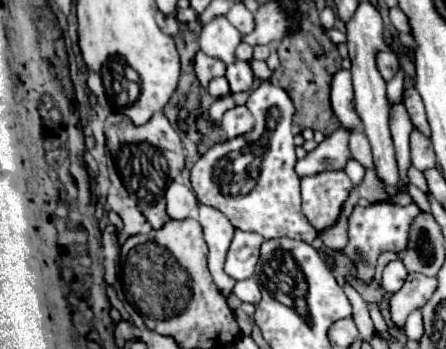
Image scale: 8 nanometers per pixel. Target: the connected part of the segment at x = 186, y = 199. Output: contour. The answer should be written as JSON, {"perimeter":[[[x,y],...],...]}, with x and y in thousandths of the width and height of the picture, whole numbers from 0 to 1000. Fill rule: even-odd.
{"perimeter":[[[388,519],[379,530],[370,570],[374,570],[374,616],[383,628],[419,628],[446,593],[437,553],[401,519]]]}

